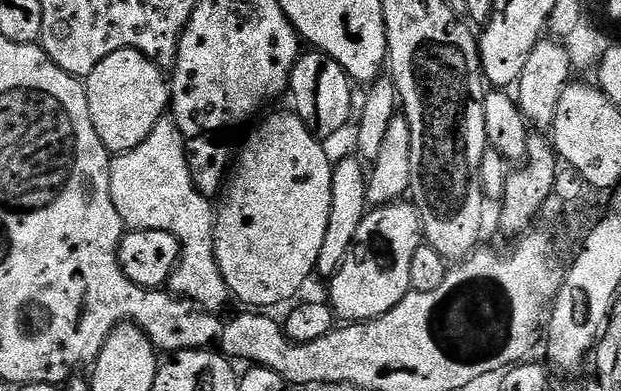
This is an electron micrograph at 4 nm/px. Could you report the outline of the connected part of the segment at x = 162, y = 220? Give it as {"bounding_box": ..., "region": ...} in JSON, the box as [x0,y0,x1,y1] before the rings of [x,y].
{"bounding_box":[109,116,231,312],"region":[[[166,116],[151,128],[151,136],[139,144],[139,148],[131,148],[131,152],[118,154],[109,163],[111,176],[111,200],[115,200],[115,208],[124,220],[129,230],[158,230],[171,232],[181,245],[181,258],[177,267],[169,277],[167,286],[179,298],[185,298],[194,306],[206,312],[221,312],[225,301],[230,301],[231,295],[223,280],[223,272],[219,272],[219,264],[215,260],[215,244],[213,243],[213,224],[215,221],[215,206],[206,195],[198,192],[187,164],[185,141],[179,128],[173,123],[172,117]]]}

